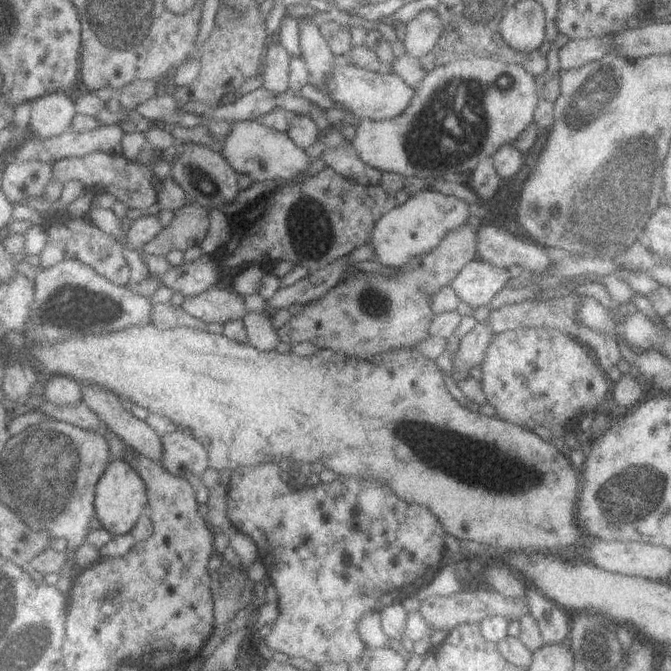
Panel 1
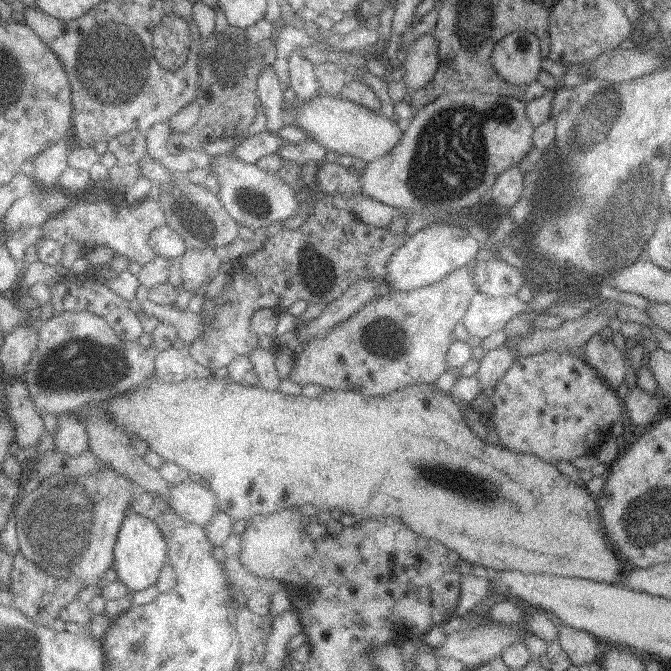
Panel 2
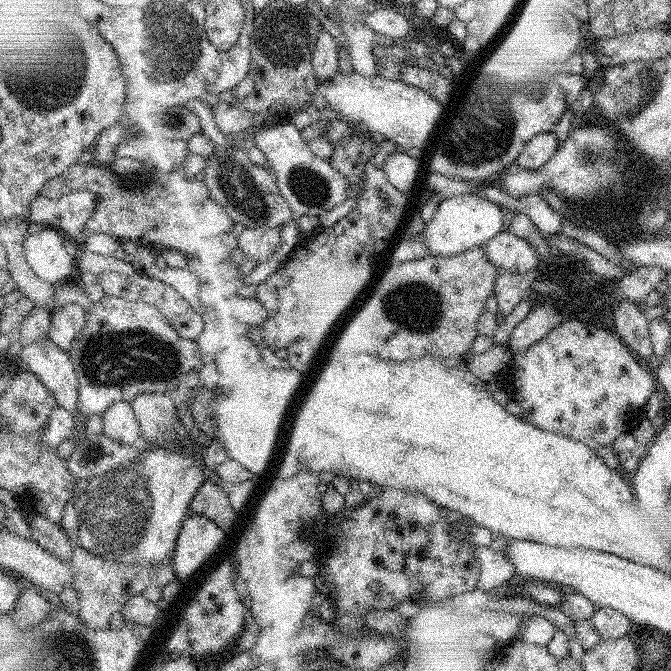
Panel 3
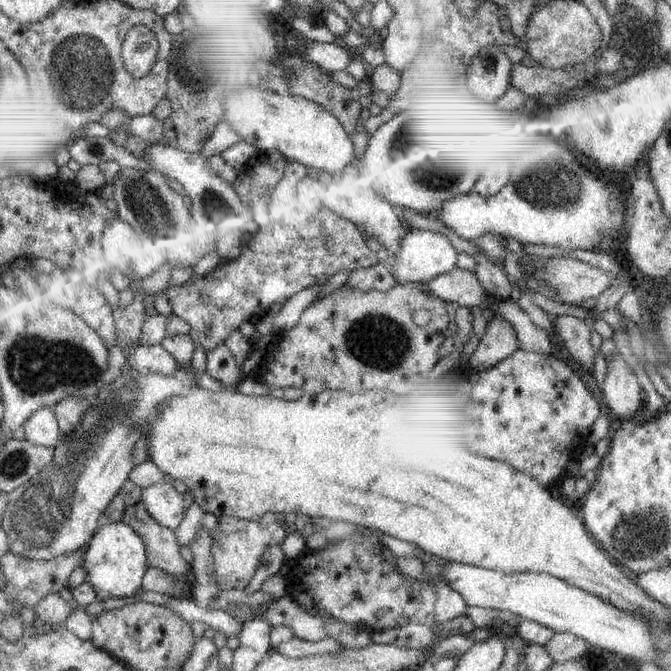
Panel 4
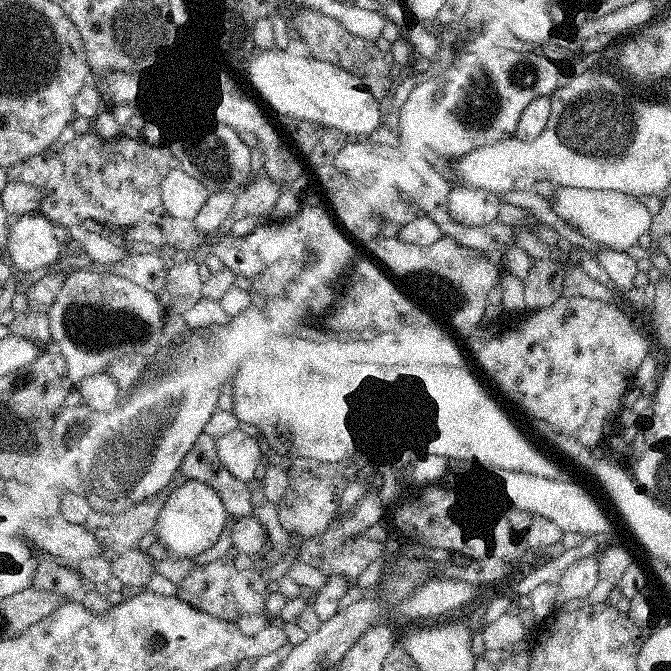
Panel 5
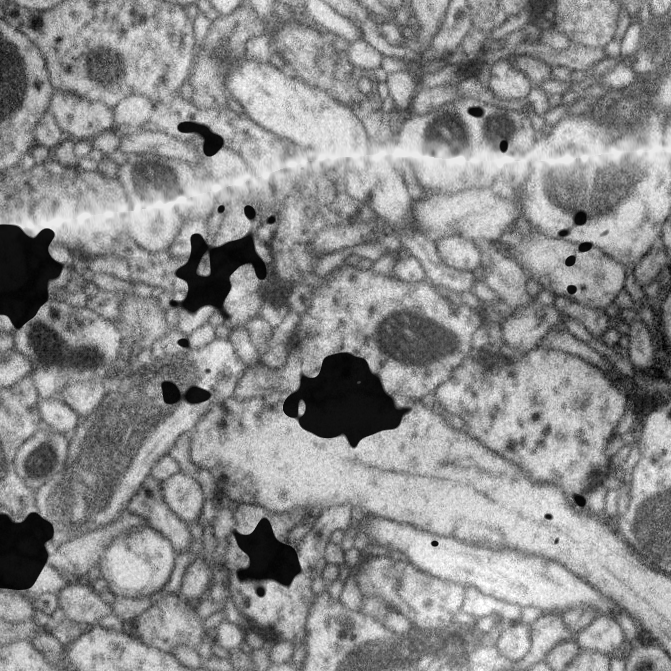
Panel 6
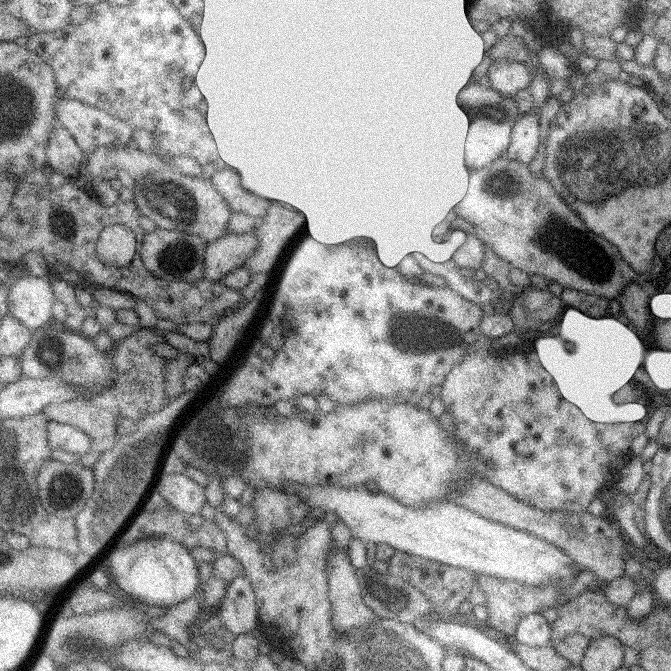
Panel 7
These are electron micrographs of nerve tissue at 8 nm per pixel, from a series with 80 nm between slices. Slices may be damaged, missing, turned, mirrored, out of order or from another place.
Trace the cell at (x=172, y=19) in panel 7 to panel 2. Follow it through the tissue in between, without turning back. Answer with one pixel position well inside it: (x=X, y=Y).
(x=119, y=87)

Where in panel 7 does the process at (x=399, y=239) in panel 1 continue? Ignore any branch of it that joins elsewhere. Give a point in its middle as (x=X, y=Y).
(x=466, y=250)

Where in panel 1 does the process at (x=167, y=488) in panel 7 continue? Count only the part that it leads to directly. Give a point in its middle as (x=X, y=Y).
(x=184, y=456)

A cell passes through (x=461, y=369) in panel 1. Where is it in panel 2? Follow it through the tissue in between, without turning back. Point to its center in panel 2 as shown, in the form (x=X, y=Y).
(x=494, y=363)

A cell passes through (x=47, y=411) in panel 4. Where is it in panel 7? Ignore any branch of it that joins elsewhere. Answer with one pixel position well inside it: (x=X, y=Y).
(x=66, y=437)

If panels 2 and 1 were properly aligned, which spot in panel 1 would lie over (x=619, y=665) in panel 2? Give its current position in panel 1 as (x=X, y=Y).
(x=591, y=641)

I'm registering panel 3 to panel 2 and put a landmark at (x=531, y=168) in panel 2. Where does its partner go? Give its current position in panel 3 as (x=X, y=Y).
(x=560, y=141)

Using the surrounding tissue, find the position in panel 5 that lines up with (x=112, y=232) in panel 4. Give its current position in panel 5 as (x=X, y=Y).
(x=178, y=188)

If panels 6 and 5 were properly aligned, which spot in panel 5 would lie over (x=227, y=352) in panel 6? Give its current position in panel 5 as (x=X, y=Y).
(x=263, y=315)

